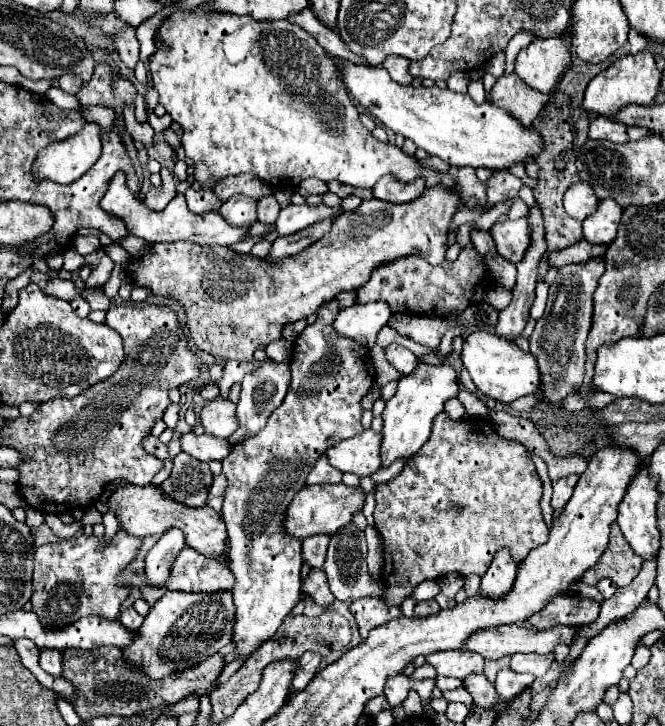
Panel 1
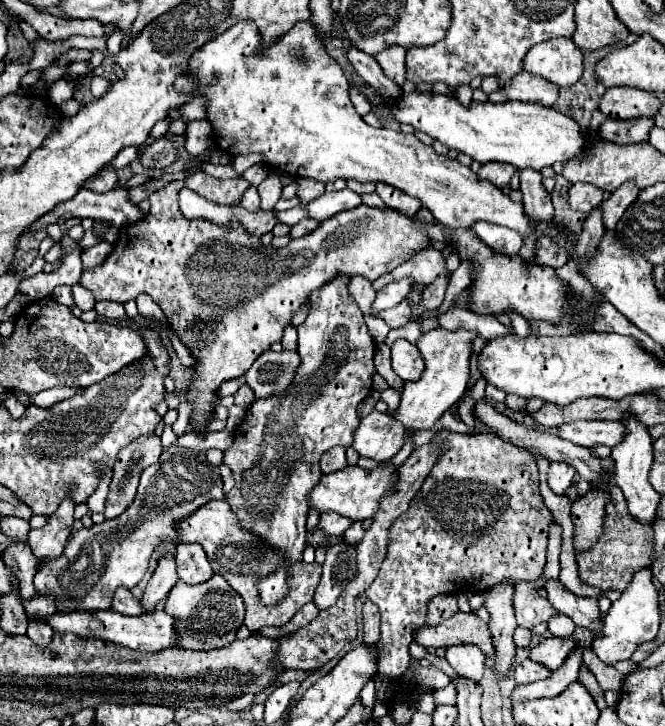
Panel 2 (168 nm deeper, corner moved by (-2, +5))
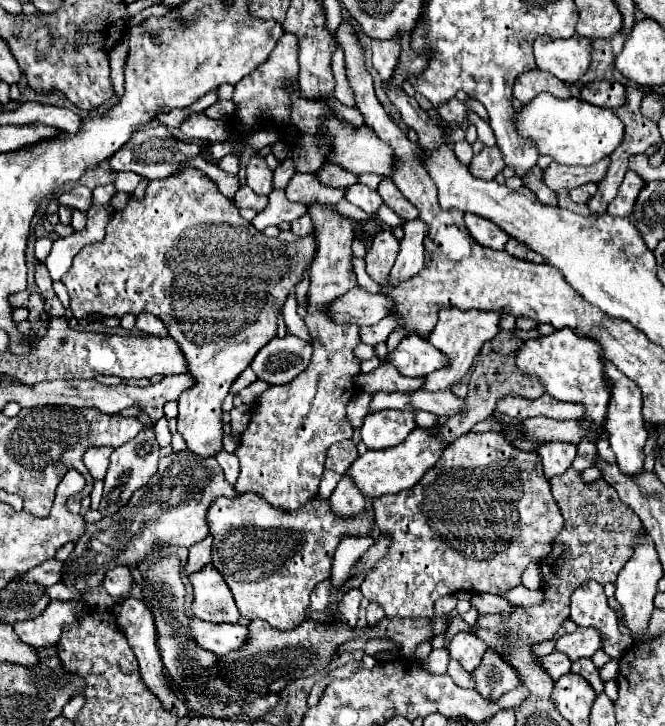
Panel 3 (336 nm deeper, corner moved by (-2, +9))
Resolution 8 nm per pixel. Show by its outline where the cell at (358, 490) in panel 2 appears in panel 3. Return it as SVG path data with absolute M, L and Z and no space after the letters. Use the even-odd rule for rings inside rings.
M416 427L398 447L390 447L384 451L366 451L348 467L344 475L354 481L354 485L362 491L366 499L378 499L386 493L400 493L404 489L412 489L412 485L416 485L418 479L422 479L422 475L436 463L442 451L444 445L438 439L430 437L428 429Z

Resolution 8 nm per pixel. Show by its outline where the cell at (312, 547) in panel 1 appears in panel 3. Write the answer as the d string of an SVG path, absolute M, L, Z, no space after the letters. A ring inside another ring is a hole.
M342 479L336 485L328 503L330 511L340 519L354 519L358 513L366 509L364 497L360 495L360 491L356 491L356 487L352 487L352 483L348 483L348 479Z

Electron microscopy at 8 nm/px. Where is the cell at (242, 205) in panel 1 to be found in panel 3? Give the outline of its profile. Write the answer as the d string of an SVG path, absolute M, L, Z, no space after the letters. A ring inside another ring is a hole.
M242 185L240 189L238 189L238 193L234 195L234 201L236 201L236 205L238 207L242 207L242 209L256 209L256 211L262 211L266 205L268 205L268 197L264 197L264 195L256 195L248 185Z

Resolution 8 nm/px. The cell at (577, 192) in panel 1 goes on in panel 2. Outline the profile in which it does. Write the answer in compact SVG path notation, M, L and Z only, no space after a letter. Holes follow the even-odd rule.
M574 183L570 187L570 197L568 197L568 203L572 209L576 211L582 211L582 213L590 213L596 205L600 205L604 199L604 193L602 189L598 187L592 187L588 183Z

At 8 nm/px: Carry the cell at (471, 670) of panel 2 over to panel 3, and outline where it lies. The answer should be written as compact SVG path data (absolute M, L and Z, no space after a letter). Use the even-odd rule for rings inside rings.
M462 631L450 641L448 651L450 651L450 657L460 661L460 665L466 671L474 671L480 665L486 649L488 649L488 645L482 639L478 639L476 635L472 635L468 631Z

